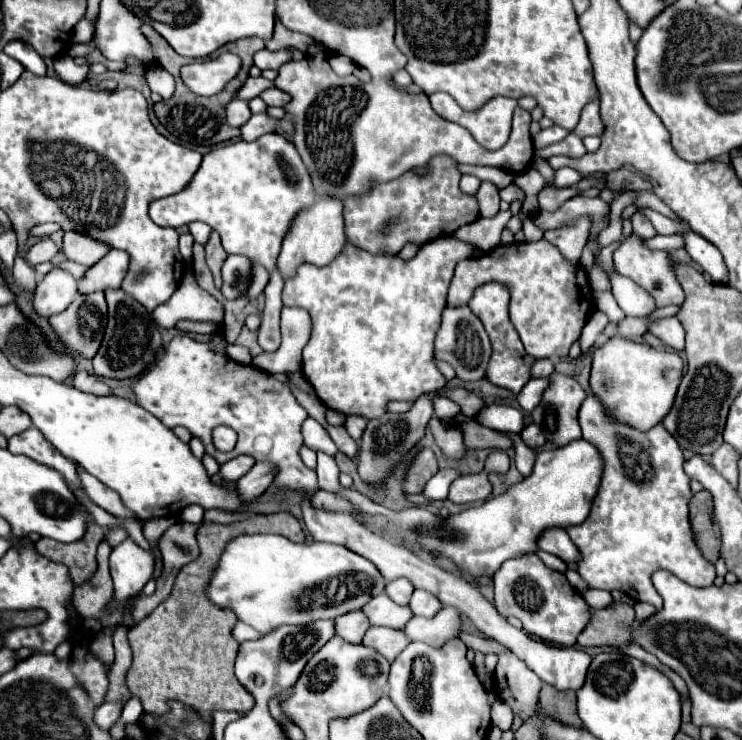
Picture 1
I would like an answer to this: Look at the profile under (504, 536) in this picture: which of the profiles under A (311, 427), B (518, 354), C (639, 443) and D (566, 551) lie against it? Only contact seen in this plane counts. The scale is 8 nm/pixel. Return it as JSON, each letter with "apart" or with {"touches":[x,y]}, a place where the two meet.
{"A":{"touches":[326,453]},"B":"apart","C":{"touches":[600,480]},"D":{"touches":[546,530]}}

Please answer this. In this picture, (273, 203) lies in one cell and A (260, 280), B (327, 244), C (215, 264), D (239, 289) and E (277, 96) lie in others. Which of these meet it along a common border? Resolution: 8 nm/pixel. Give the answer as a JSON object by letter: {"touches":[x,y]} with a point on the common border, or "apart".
{"A":{"touches":[262,265]},"B":{"touches":[288,229]},"C":{"touches":[220,241]},"D":{"touches":[242,255]},"E":"apart"}

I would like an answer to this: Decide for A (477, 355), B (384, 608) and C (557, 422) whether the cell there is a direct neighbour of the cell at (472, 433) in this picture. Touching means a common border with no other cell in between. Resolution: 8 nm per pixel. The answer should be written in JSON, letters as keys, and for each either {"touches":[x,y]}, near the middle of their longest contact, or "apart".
{"A":"apart","B":"apart","C":"apart"}

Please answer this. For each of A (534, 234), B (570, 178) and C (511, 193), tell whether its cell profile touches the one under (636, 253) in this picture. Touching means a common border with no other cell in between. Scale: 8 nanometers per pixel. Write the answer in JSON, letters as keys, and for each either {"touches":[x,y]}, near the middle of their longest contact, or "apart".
{"A":"apart","B":"apart","C":"apart"}

